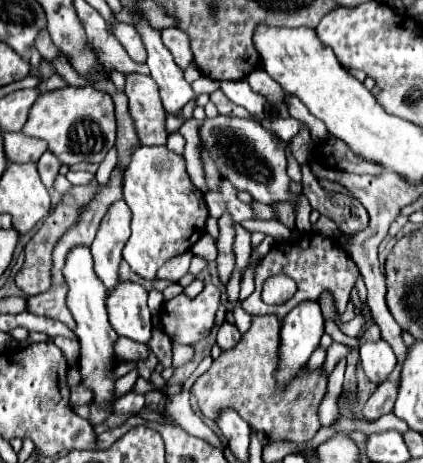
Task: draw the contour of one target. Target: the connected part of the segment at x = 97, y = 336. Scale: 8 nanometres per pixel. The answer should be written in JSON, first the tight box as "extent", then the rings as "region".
{"extent":[63,247,117,411],"region":[[[75,247],[69,257],[67,257],[67,265],[63,269],[63,275],[67,279],[69,285],[69,295],[67,295],[67,307],[73,313],[75,321],[77,321],[77,329],[75,335],[79,339],[81,345],[81,355],[79,355],[79,375],[81,375],[81,385],[87,387],[93,393],[93,405],[97,405],[99,409],[111,411],[117,395],[115,395],[115,351],[113,345],[117,341],[117,333],[113,331],[109,319],[107,319],[107,309],[105,309],[105,299],[107,299],[107,291],[103,289],[103,283],[97,279],[95,271],[93,271],[93,257],[89,247]]]}

